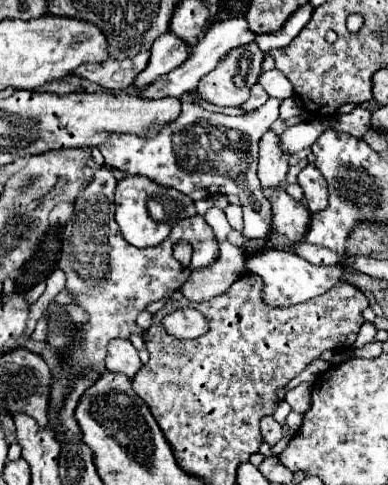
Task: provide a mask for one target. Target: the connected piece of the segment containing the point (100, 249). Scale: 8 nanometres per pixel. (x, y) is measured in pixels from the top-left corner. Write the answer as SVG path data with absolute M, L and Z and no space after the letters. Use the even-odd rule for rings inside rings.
M102 166L100 170L96 170L94 180L88 184L84 194L74 202L72 220L66 224L62 234L62 252L58 266L66 274L66 290L72 294L74 302L80 308L84 308L88 320L84 324L76 324L78 332L74 336L74 342L58 354L56 376L50 382L50 404L48 404L52 428L60 428L60 412L64 408L66 396L72 390L74 378L88 372L98 374L106 372L104 358L108 354L106 352L108 342L114 338L130 338L132 334L146 336L146 330L142 330L136 324L138 314L146 310L148 304L164 298L174 290L180 290L182 284L188 280L190 270L210 266L220 254L218 240L202 216L186 218L186 226L176 224L170 238L166 238L166 242L162 242L156 248L142 250L128 244L114 218L116 184L118 180L114 178L114 168ZM180 240L190 242L194 248L192 264L188 268L184 268L180 262L172 258L172 246Z

